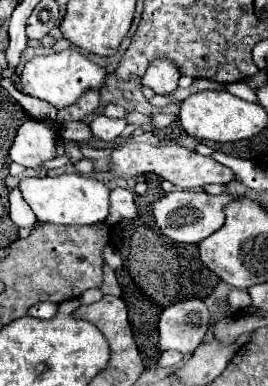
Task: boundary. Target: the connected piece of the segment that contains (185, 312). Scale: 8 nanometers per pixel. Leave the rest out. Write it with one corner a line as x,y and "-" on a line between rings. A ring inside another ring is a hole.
187,299
167,307
159,317
161,349
193,353
203,341
209,325
209,311
201,299

